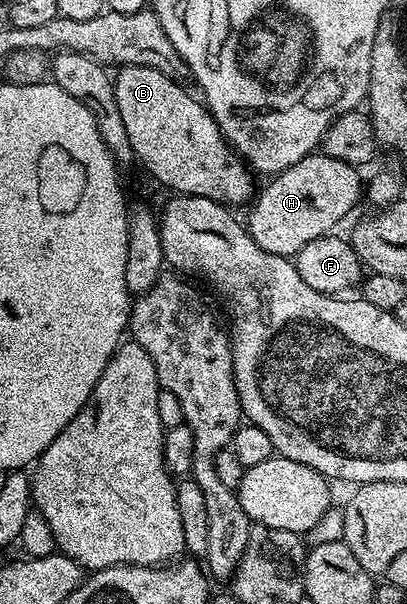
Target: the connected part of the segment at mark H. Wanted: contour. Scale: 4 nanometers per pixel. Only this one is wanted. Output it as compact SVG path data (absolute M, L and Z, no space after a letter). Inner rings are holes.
M322 153L307 155L297 165L289 165L289 169L280 171L278 175L266 180L267 188L260 190L250 204L251 212L245 218L247 232L261 249L274 255L294 257L301 248L309 245L317 237L334 232L335 226L358 205L359 199L365 195L365 179L362 179L360 168L349 165L345 161L337 161L337 157L329 157Z

